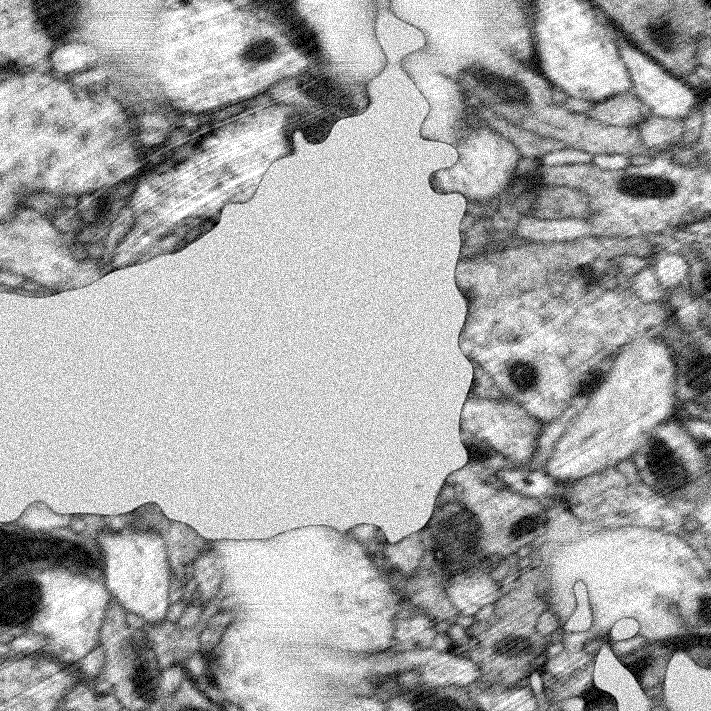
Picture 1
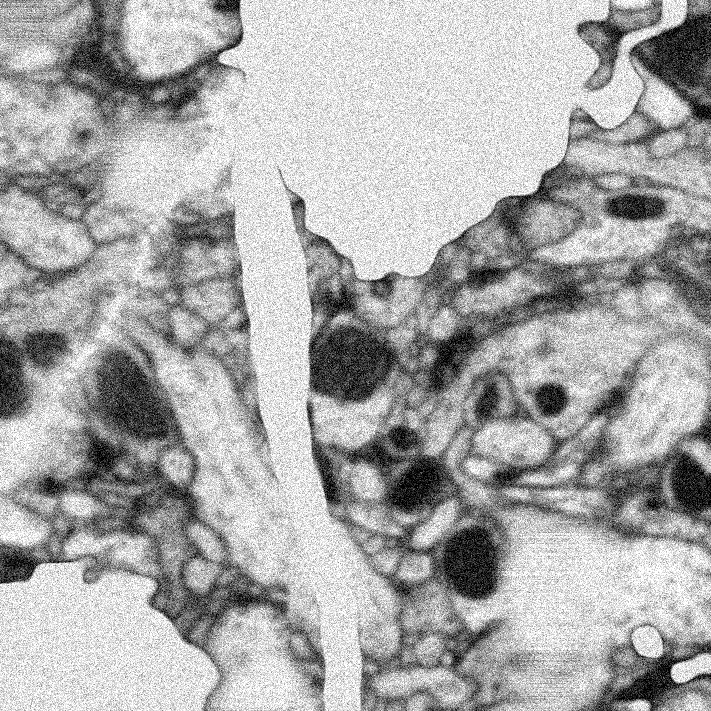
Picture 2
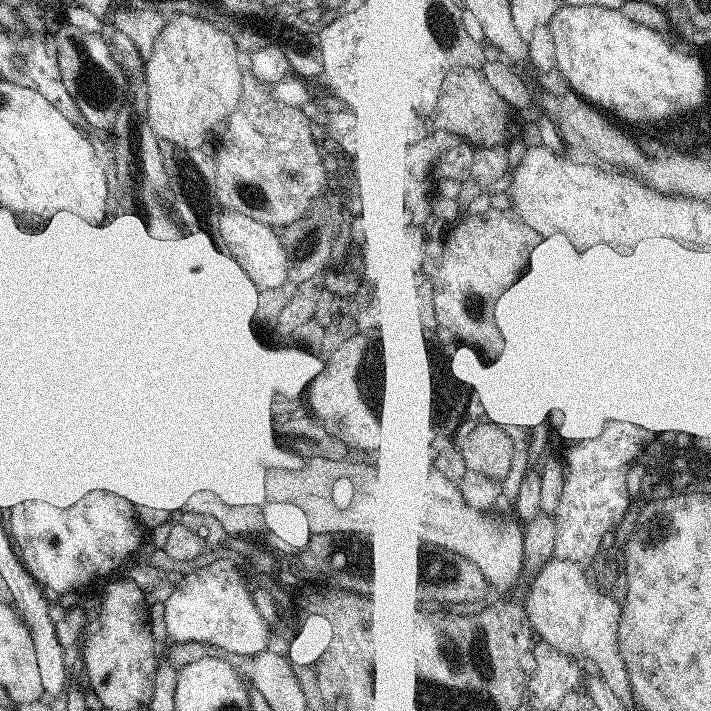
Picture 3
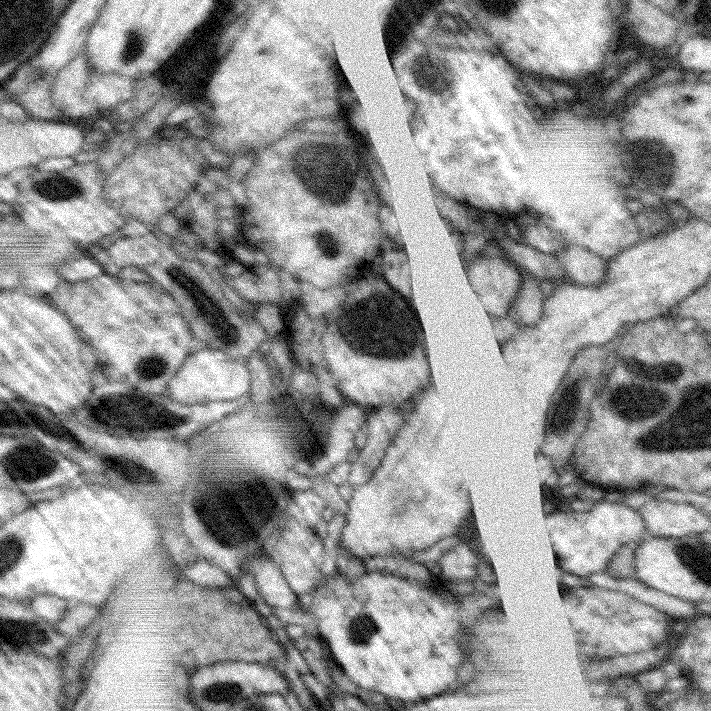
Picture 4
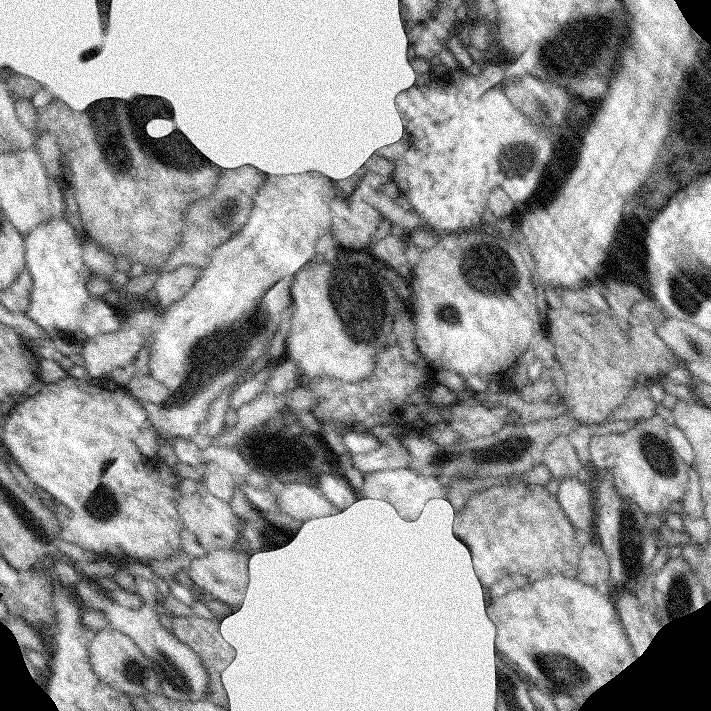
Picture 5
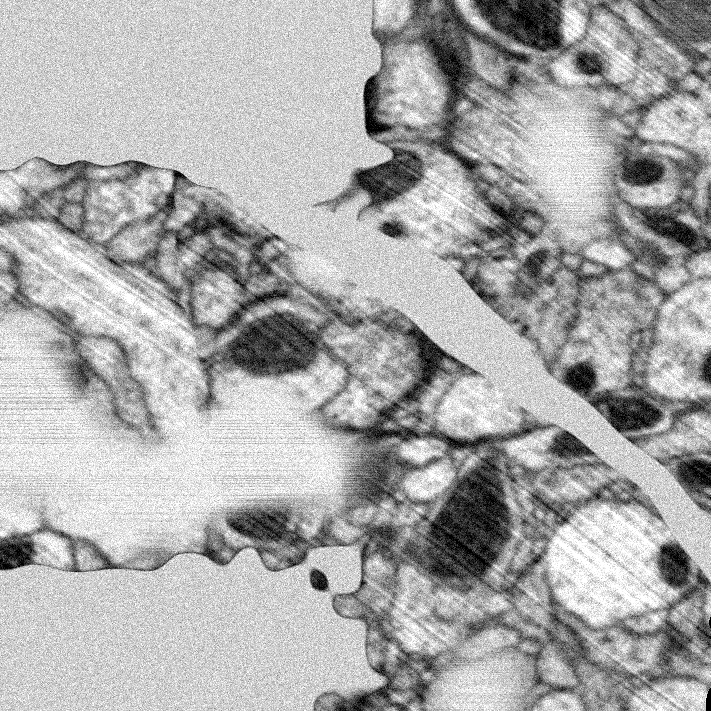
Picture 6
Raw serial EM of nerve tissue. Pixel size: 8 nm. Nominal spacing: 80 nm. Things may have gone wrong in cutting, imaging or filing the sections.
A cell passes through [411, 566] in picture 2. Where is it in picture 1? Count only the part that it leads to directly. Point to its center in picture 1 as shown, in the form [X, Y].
[402, 551]

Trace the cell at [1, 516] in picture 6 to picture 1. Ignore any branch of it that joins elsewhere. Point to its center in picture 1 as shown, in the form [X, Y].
[40, 512]

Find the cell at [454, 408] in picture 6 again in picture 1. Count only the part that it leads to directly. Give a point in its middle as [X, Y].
[504, 424]

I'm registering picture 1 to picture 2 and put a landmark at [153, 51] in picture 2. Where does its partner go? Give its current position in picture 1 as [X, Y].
[181, 74]

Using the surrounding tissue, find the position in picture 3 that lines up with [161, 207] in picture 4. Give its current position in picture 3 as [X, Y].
[456, 126]

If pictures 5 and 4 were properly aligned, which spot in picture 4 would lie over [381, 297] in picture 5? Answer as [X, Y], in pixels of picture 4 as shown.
[374, 298]

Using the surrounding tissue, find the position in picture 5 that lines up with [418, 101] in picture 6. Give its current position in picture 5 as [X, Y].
[565, 243]

